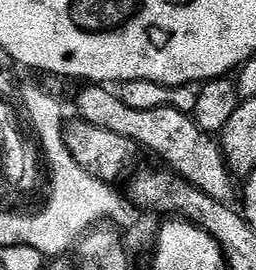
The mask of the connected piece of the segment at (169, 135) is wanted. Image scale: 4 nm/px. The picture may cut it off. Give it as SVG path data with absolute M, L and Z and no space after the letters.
M89 83L86 84L84 87L81 87L81 90L79 90L77 93L76 116L80 118L80 120L86 121L87 123L95 123L95 127L103 127L107 131L115 131L115 135L123 135L123 139L131 139L134 143L134 146L141 147L141 145L143 145L145 148L150 149L151 152L158 153L158 155L166 161L166 163L164 162L164 164L168 166L168 168L172 170L172 172L176 174L176 176L180 178L180 180L186 181L187 183L191 183L199 191L203 191L207 195L211 195L211 199L229 203L234 200L232 197L235 196L236 193L238 196L239 189L238 186L237 189L235 186L233 186L233 184L235 184L235 178L233 174L229 172L229 168L227 167L227 163L225 162L225 156L223 155L223 151L221 150L220 140L218 140L218 138L212 133L204 133L203 130L199 126L197 126L195 122L193 122L192 116L190 116L190 114L186 112L186 110L184 113L183 110L172 109L172 107L169 105L157 105L154 107L154 109L140 109L140 107L137 105L128 105L128 103L125 102L123 98L116 97L116 95L113 94L112 91L109 89L112 88L106 87L104 84L101 83Z

